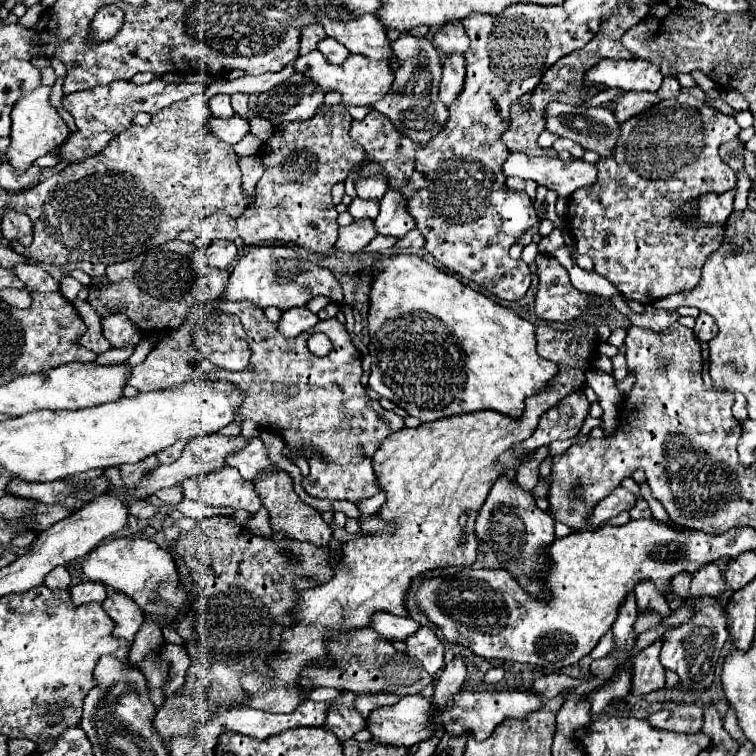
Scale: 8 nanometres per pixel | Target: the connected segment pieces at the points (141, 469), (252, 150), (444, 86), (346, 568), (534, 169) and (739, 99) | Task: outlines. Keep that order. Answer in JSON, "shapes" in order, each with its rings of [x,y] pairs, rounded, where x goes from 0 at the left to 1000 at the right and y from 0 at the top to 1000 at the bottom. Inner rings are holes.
{"shapes":[[[[208,603],[189,606],[189,608],[181,611],[181,614],[163,614],[163,616],[160,616],[160,632],[163,632],[165,643],[168,643],[168,646],[179,646],[181,635],[189,632],[189,630],[192,630],[197,622],[202,622],[208,614],[210,614]]],[[[327,177],[327,183],[321,183],[319,188],[313,188],[308,196],[316,206],[335,206],[335,204],[343,204],[345,201],[345,188],[335,180],[335,177]]],[[[607,71],[594,74],[586,82],[586,103],[581,116],[581,132],[594,143],[602,130],[607,130],[612,119],[612,103],[615,103],[615,79]]],[[[774,429],[771,437],[758,434],[745,439],[731,437],[729,431],[710,431],[708,442],[710,466],[718,474],[739,479],[739,489],[718,516],[694,529],[694,542],[687,553],[676,553],[655,542],[636,542],[560,558],[552,566],[533,566],[507,582],[504,593],[493,603],[501,643],[512,651],[512,664],[501,672],[501,680],[515,690],[525,690],[525,698],[515,706],[491,706],[456,720],[454,746],[446,751],[443,762],[433,772],[396,786],[396,804],[390,807],[390,817],[396,823],[388,833],[374,839],[374,849],[369,854],[372,865],[358,870],[364,897],[353,899],[343,897],[343,892],[321,894],[321,910],[337,918],[327,929],[332,937],[366,944],[390,939],[401,929],[401,921],[393,913],[401,881],[417,870],[427,878],[438,878],[427,854],[427,844],[435,841],[433,831],[459,833],[488,828],[491,812],[499,807],[538,812],[533,791],[544,765],[570,751],[620,749],[628,743],[628,688],[652,638],[665,627],[665,622],[660,622],[660,601],[665,601],[665,595],[676,595],[681,585],[700,579],[708,571],[716,548],[729,537],[739,534],[750,521],[766,519],[774,511],[774,492],[782,487],[782,479],[787,479],[790,434],[782,434],[779,429]],[[610,680],[620,680],[615,698],[607,693]]],[[[673,201],[663,225],[668,233],[708,238],[745,262],[755,259],[763,249],[782,246],[790,233],[790,222],[771,212],[745,214],[742,209],[702,209],[687,201]]],[[[962,119],[955,124],[955,132],[958,132],[964,140],[967,140],[974,148],[991,146],[991,136],[987,131],[972,119]]]]}

